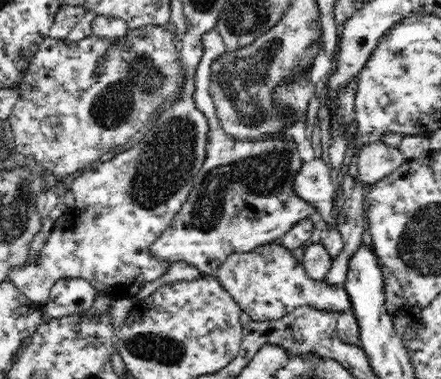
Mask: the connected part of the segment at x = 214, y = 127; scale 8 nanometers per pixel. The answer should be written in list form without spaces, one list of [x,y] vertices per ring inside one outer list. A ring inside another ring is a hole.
[[[216,28],[200,37],[203,54],[194,70],[192,99],[196,109],[200,109],[208,119],[208,137],[204,146],[206,158],[180,212],[149,246],[149,252],[164,263],[186,262],[206,276],[213,275],[232,254],[250,252],[278,242],[278,238],[282,238],[299,221],[309,218],[316,208],[300,200],[293,190],[293,179],[302,163],[296,142],[281,134],[233,140],[218,125],[209,82],[211,62],[226,51],[225,42]]]

